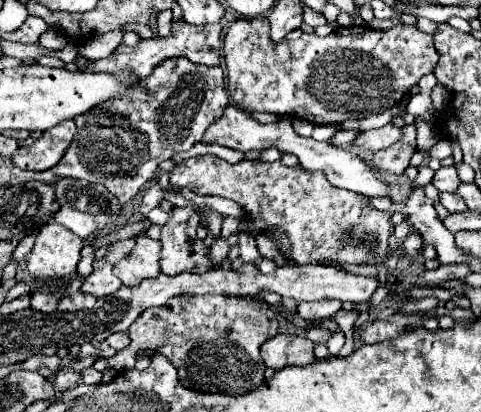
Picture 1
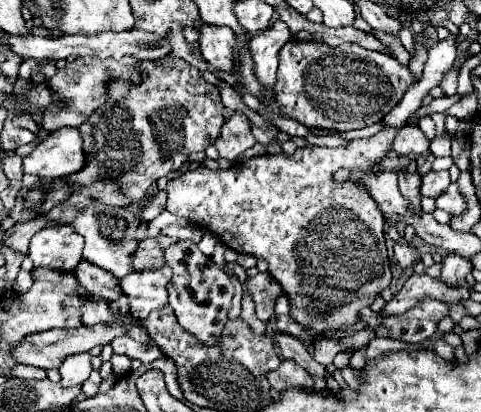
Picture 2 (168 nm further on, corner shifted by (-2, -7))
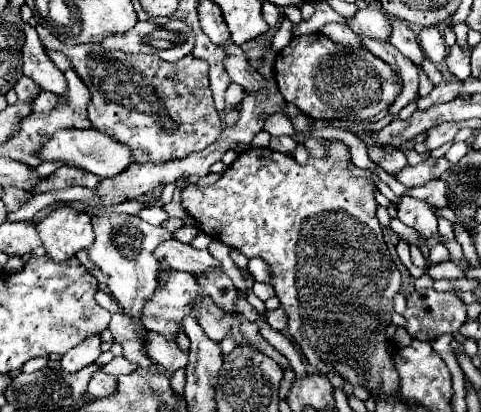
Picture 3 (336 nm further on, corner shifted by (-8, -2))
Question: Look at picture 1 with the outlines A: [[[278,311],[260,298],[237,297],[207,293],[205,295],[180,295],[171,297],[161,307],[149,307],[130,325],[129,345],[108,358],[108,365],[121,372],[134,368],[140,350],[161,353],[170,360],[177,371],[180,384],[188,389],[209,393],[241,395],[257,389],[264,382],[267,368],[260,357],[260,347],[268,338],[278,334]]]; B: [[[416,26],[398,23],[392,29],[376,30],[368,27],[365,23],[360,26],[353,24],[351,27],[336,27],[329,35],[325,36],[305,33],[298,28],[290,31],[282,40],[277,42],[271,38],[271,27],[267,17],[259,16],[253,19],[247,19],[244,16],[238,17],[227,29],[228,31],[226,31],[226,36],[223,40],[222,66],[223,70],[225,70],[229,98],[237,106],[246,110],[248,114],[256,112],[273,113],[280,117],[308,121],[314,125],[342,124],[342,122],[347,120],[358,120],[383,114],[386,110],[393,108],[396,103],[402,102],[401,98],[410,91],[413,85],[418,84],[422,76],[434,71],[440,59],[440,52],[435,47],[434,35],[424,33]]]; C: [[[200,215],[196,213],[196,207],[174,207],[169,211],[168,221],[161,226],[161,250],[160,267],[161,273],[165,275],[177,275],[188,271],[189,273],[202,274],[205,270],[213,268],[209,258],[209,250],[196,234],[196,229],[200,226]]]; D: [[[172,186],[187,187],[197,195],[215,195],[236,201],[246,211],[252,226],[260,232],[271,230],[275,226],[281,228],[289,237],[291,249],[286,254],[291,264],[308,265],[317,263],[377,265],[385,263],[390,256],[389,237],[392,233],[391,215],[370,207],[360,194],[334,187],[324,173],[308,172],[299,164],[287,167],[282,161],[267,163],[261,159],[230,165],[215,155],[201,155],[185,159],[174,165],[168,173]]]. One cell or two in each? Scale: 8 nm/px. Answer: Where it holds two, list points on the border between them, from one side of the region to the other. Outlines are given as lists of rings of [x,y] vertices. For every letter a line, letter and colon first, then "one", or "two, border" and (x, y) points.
A: one
B: one
C: one
D: one

